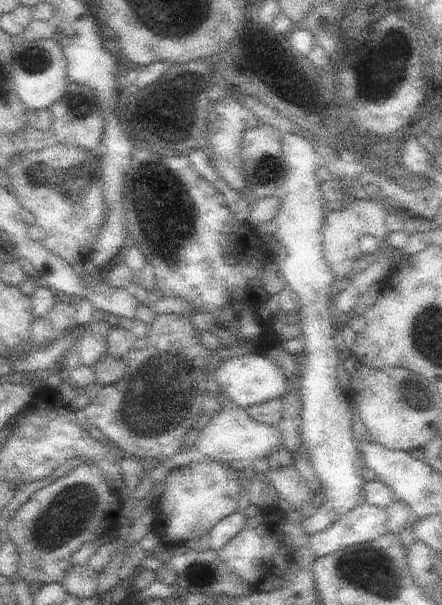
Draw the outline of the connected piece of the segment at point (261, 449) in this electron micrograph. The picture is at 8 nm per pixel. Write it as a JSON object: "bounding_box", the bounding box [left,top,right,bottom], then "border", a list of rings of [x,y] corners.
{"bounding_box":[190,398,284,464],"border":[[[222,398],[218,416],[214,420],[210,420],[206,428],[200,428],[200,432],[194,432],[190,442],[194,446],[194,452],[200,458],[208,458],[208,460],[224,462],[224,464],[234,462],[234,460],[242,462],[242,460],[266,458],[270,452],[276,452],[276,448],[284,446],[280,430],[276,426],[266,426],[266,424],[252,420],[244,408],[240,408],[238,404],[228,402],[224,398]]]}

